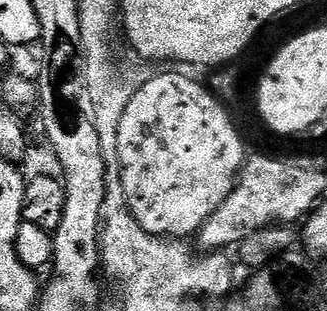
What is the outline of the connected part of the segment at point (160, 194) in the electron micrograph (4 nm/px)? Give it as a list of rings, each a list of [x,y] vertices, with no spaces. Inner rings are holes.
[[[157,75],[133,92],[123,121],[119,121],[119,161],[123,165],[123,189],[135,221],[152,235],[196,236],[202,225],[227,201],[247,158],[245,143],[224,111],[222,100],[208,86],[185,75]]]

